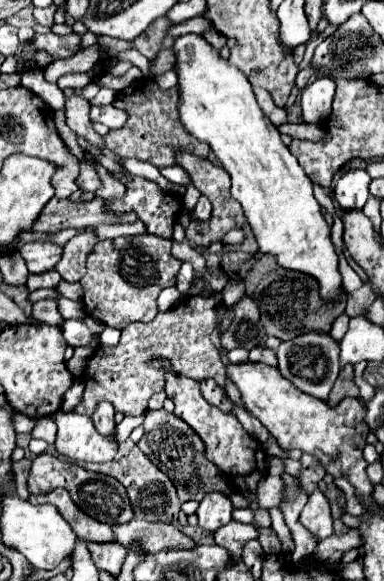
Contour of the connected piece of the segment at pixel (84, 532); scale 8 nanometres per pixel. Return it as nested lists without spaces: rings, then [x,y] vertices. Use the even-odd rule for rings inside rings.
[[[56,488],[48,494],[38,494],[28,498],[32,504],[54,504],[58,512],[64,516],[64,520],[72,526],[78,540],[84,542],[116,542],[116,536],[112,532],[112,526],[96,522],[94,518],[88,518],[78,506],[72,502],[68,490]]]

